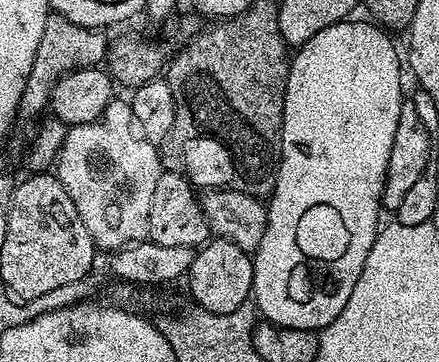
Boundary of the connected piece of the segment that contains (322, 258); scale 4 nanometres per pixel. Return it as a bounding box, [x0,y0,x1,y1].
[251,18,406,330]

